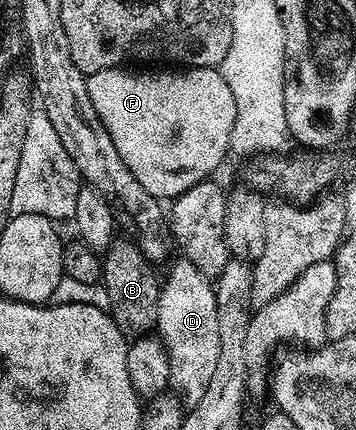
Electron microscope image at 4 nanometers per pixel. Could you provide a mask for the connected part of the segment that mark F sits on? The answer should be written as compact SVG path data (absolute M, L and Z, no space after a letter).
M123 66L111 67L110 69L102 69L98 73L87 76L88 92L90 93L90 101L94 101L94 109L98 113L98 117L102 121L102 125L106 129L106 133L110 133L110 141L114 141L114 149L118 149L118 157L122 157L122 161L126 161L126 169L130 169L130 173L134 173L134 177L138 177L138 181L142 185L142 189L146 189L146 193L150 193L155 199L161 201L171 201L179 197L182 193L186 193L186 189L190 189L194 185L205 182L220 167L220 162L224 158L229 158L230 152L230 133L234 129L234 117L236 116L236 106L234 105L234 93L230 93L230 85L226 85L226 81L220 76L219 70L215 67L186 67L183 69L144 69L141 75L135 75L132 69L125 69Z

